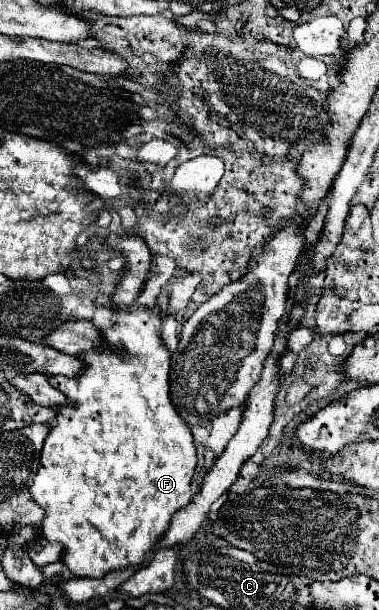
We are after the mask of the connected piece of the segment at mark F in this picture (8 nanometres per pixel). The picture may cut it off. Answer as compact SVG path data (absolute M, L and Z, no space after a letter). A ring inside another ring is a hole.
M109 234L105 246L107 250L121 252L125 258L125 272L111 296L115 320L111 328L99 328L103 336L101 350L93 348L77 356L83 362L79 376L49 376L49 384L67 396L67 404L55 410L57 424L45 438L41 468L29 488L33 500L45 510L43 534L47 540L59 540L67 548L67 560L63 564L75 576L89 578L101 578L111 570L137 566L145 560L145 554L165 534L171 516L191 502L193 494L189 484L197 466L191 430L169 396L171 354L161 340L161 308L157 304L139 304L139 294L143 292L151 266L149 248L137 234Z

